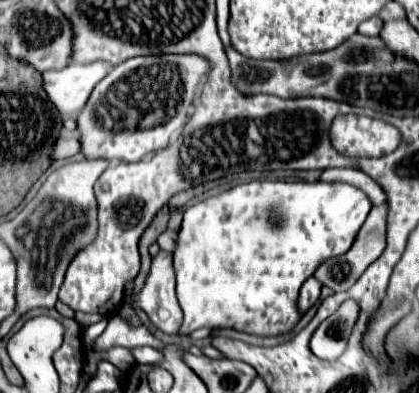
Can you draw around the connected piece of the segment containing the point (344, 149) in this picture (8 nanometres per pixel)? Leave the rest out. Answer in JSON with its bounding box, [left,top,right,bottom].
[329,114,401,158]

